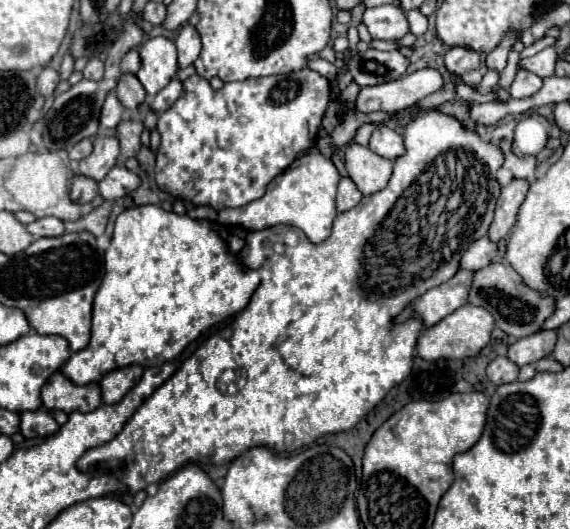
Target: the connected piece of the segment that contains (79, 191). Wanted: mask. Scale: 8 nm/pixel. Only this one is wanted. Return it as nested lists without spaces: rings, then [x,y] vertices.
[[[75,176],[71,182],[71,190],[69,190],[69,198],[73,202],[79,204],[87,204],[93,202],[93,198],[97,196],[97,182],[89,180],[85,176]]]

